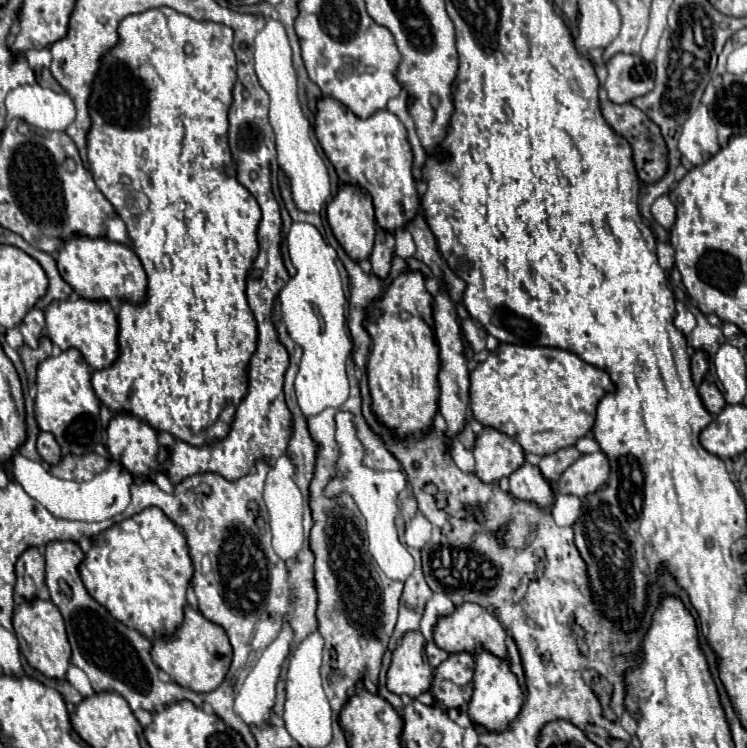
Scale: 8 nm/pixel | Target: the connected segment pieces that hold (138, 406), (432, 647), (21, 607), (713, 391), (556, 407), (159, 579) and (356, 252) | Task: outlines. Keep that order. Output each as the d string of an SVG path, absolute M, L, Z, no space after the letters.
M154 8L142 14L126 16L118 28L120 42L104 56L102 68L94 80L94 88L90 94L90 118L92 128L88 132L88 160L90 170L94 174L94 182L100 192L112 202L118 216L124 220L132 248L140 258L146 274L148 274L148 298L144 304L132 306L128 302L120 304L118 310L118 344L120 356L118 360L104 370L96 370L92 374L92 386L100 402L114 414L126 412L136 416L138 420L152 426L156 432L168 432L176 440L184 440L192 446L206 446L210 440L220 440L220 436L228 436L228 424L232 424L232 416L236 416L236 408L240 400L244 400L244 392L248 390L248 368L250 358L256 352L256 320L246 302L246 274L258 254L258 224L260 224L260 206L254 196L236 180L236 170L232 166L232 156L228 148L228 108L232 104L232 86L236 82L236 56L232 50L232 28L214 22L198 22L186 14L180 14L172 8Z
M432 640L426 644L426 658L430 662L432 668L440 666L446 658L448 658L448 652L444 652L442 648L436 648L436 644L432 644Z
M34 600L34 602L18 602L14 610L14 632L20 642L20 650L26 656L28 664L44 674L46 678L54 680L66 680L66 672L70 666L72 650L66 638L64 620L58 612L58 608L50 600Z
M704 380L704 382L698 386L698 392L700 392L700 398L702 398L702 402L704 402L704 406L708 408L710 414L716 416L716 414L726 406L722 392L716 388L716 384L714 384L712 380Z
M500 344L494 352L490 352L488 358L470 372L470 382L470 408L474 420L478 420L486 428L496 428L498 432L514 436L514 440L522 446L526 454L532 452L538 456L554 454L560 448L574 446L578 438L590 432L596 418L598 400L606 392L614 390L612 380L604 370L584 362L572 352L560 348L536 348L516 344Z
M146 508L116 522L92 540L92 548L80 564L80 576L88 594L116 620L150 640L172 634L182 624L192 574L194 564L186 538L160 508Z
M340 186L338 194L326 208L328 214L328 224L340 242L340 246L346 250L346 254L354 260L366 260L368 252L372 252L372 240L376 236L376 218L374 218L374 204L372 198L368 196L366 190L360 186Z

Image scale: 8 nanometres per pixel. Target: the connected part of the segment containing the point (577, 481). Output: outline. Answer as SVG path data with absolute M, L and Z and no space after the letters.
M602 452L584 454L572 466L564 470L558 478L558 494L572 494L572 496L586 496L590 492L600 490L608 480L608 458Z

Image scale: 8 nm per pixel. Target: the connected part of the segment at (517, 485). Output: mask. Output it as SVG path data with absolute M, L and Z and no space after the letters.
M522 464L510 474L510 494L518 500L540 504L540 508L552 508L554 504L554 490L548 480L544 480L540 470L530 464Z

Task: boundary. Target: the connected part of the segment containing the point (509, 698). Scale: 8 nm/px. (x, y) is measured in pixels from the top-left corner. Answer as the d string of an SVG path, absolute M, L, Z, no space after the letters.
M480 652L476 656L474 694L468 704L468 718L478 726L488 728L490 732L504 732L504 728L508 728L508 724L518 716L522 708L522 700L524 700L524 694L518 686L516 676L510 670L510 662L498 660L488 652Z

